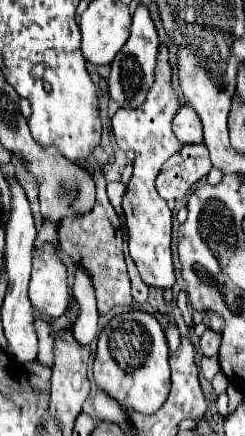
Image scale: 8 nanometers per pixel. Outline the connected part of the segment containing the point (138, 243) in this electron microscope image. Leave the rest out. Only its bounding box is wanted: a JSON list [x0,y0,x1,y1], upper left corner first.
[112,45,182,289]

